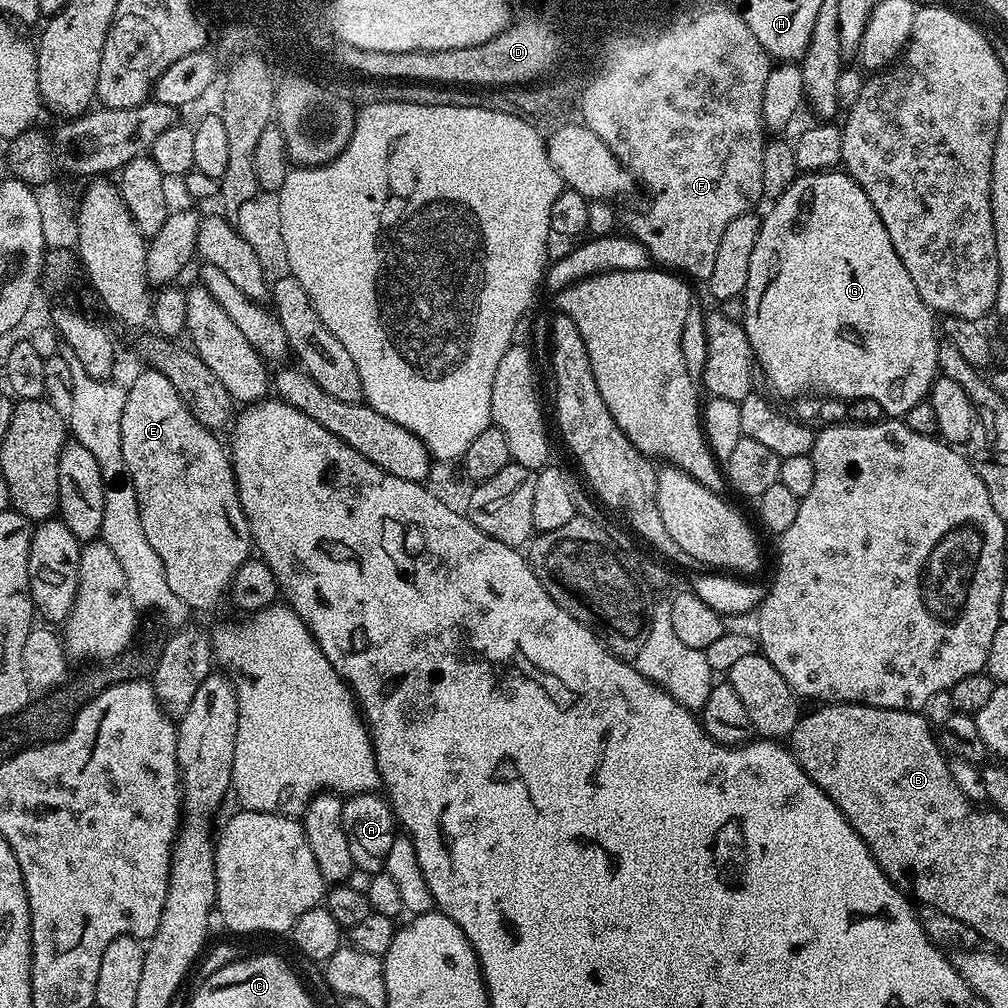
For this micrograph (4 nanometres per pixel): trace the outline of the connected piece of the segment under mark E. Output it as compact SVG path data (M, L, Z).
M151 366L145 369L145 372L140 372L133 378L132 384L127 385L126 407L122 410L122 458L128 471L128 478L134 486L134 494L138 494L142 530L146 534L146 542L150 542L150 546L154 546L154 551L158 553L158 558L162 558L162 567L166 570L166 582L170 585L170 590L174 590L174 594L178 594L178 598L186 602L189 610L212 608L223 596L226 596L231 589L232 579L236 577L236 571L250 559L254 552L248 519L242 510L242 502L238 498L238 486L234 478L230 452L225 445L224 448L220 445L220 440L216 437L219 435L213 429L202 426L202 422L198 422L198 418L190 414L186 402L182 402L178 390L174 390L174 385L170 382L170 378L166 378L166 374L156 371Z

